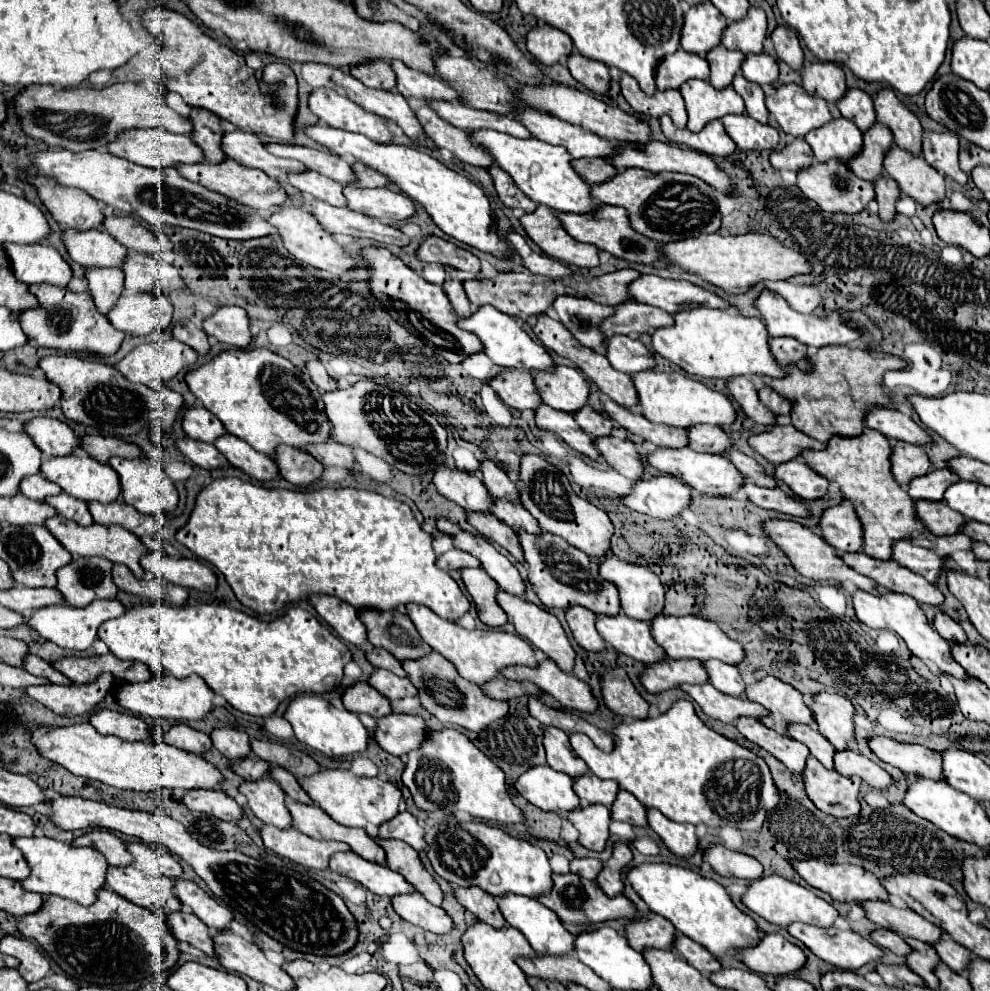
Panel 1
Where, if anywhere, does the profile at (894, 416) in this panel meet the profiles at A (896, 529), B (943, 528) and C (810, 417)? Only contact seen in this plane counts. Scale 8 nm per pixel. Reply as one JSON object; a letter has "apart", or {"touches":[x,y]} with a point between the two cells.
{"A":{"touches":[880,432]},"B":"apart","C":{"touches":[871,408]}}

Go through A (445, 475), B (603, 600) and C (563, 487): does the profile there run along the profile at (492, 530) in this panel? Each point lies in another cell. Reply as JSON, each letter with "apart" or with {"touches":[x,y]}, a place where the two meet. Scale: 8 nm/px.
{"A":{"touches":[479,513]},"B":{"touches":[521,549]},"C":"apart"}

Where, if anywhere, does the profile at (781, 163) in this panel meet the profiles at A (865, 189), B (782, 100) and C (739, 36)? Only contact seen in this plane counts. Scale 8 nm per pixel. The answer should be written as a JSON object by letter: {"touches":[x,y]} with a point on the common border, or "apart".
{"A":{"touches":[805,169]},"B":{"touches":[796,137]},"C":"apart"}

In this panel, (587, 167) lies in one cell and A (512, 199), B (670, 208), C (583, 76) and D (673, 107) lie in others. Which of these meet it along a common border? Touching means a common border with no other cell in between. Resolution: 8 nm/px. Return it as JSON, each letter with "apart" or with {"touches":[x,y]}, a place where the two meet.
{"A":"apart","B":{"touches":[605,180]},"C":"apart","D":"apart"}

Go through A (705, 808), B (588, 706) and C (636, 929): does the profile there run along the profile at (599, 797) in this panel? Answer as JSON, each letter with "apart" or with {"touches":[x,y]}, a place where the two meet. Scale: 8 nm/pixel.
{"A":{"touches":[604,779]},"B":"apart","C":"apart"}

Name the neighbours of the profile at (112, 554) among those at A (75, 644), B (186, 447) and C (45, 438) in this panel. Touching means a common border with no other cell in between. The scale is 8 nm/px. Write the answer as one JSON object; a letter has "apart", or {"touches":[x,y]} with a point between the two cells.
{"A":"apart","B":"apart","C":"apart"}

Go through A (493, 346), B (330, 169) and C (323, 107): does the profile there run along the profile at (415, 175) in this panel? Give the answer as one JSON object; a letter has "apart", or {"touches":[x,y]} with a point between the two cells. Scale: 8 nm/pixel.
{"A":"apart","B":{"touches":[335,154]},"C":{"touches":[356,132]}}

